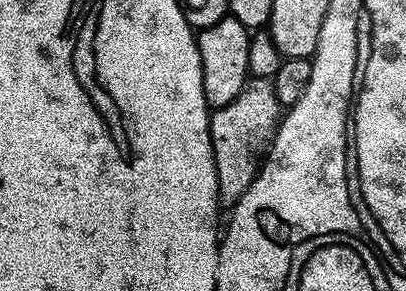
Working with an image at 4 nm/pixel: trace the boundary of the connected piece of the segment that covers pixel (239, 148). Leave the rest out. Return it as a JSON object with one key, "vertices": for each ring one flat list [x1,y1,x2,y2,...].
{"vertices":[[259,76,247,79,240,94,236,94,228,106,211,111,210,133,218,171,218,195,223,205,234,205,244,190,252,186,258,175,260,161,278,130,283,112,284,106,276,98,274,81]]}

